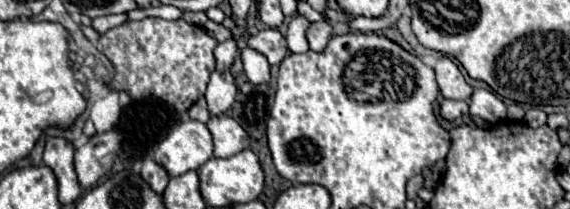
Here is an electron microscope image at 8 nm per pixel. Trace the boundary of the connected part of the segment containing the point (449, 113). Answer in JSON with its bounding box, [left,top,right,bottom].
[439,99,469,121]

